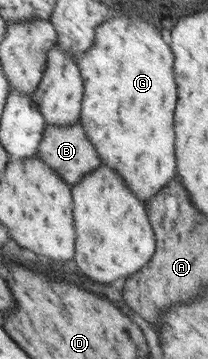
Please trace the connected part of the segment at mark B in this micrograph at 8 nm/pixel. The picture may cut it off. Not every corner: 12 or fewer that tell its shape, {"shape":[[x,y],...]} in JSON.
{"shape":[[80,124],[46,127],[37,157],[70,186],[100,164]]}

